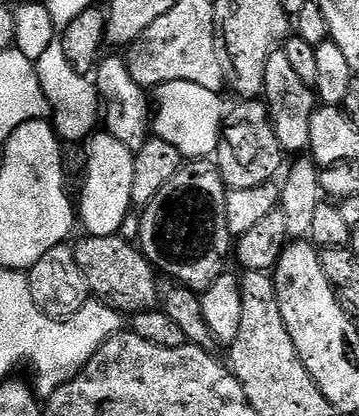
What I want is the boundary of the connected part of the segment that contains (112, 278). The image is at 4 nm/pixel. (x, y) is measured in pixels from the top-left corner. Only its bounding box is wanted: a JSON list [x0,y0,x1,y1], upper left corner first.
[73,235,159,315]

